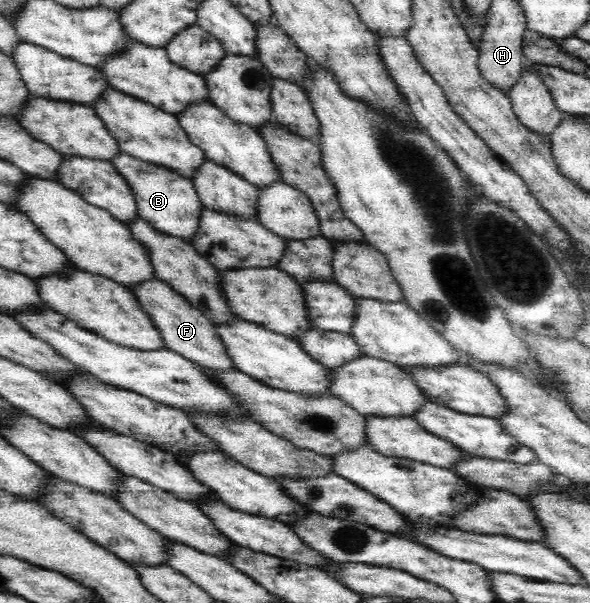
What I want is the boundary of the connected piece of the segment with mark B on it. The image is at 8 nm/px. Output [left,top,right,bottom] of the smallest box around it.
[112,152,206,245]

